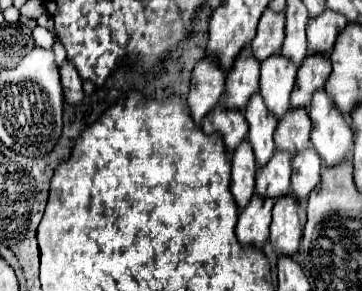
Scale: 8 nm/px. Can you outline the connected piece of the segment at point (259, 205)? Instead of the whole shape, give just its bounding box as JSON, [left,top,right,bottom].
[236,194,274,248]

